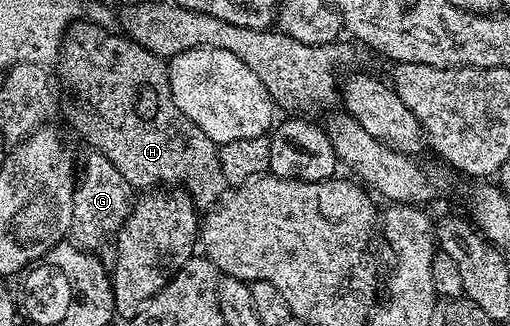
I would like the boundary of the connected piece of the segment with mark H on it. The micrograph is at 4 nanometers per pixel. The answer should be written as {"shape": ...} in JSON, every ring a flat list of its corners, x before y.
{"shape":[[82,21,71,22,70,28,66,31,66,36,62,39,62,50,59,51,56,60,56,68,62,74,62,79,94,110,94,115,98,118,98,123,86,123,82,127,82,131,86,134,86,139,91,143,93,150,97,154,108,157,108,161,112,161,112,165,116,165,116,169,120,172,120,177,124,177,124,181,128,181,131,187,135,189,158,189,161,183,175,183,175,188,184,189,185,194,194,200,195,204,202,209,210,209,215,206,227,194,228,185,224,181,224,173,220,170,220,157,218,156,219,144,213,143,207,135,198,128,194,122,183,113,176,105,176,101,170,92,170,73,165,62,160,61,159,56,153,55,148,49,144,49,139,43,134,43,131,39,127,39,121,33,113,35,110,31,105,31,102,27,97,27,94,23,78,23]]}

